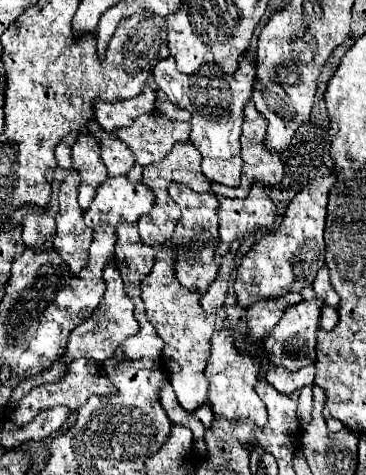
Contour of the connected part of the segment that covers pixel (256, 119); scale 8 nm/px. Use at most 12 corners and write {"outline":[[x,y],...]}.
{"outline":[[254,103],[244,107],[238,188],[211,182],[230,198],[248,195],[252,183],[274,187],[282,161],[262,145],[266,119]]}

